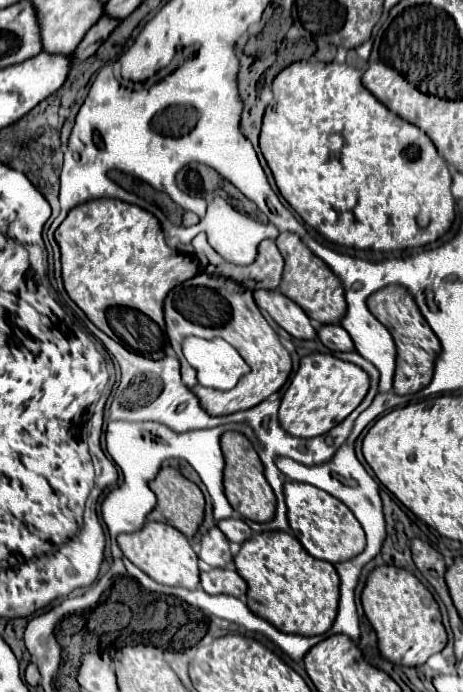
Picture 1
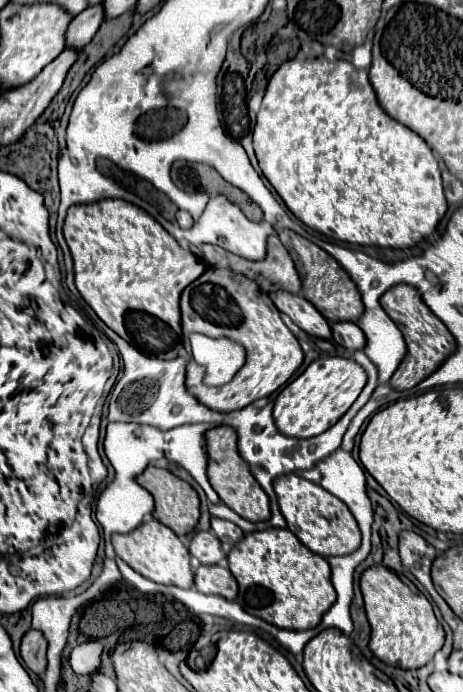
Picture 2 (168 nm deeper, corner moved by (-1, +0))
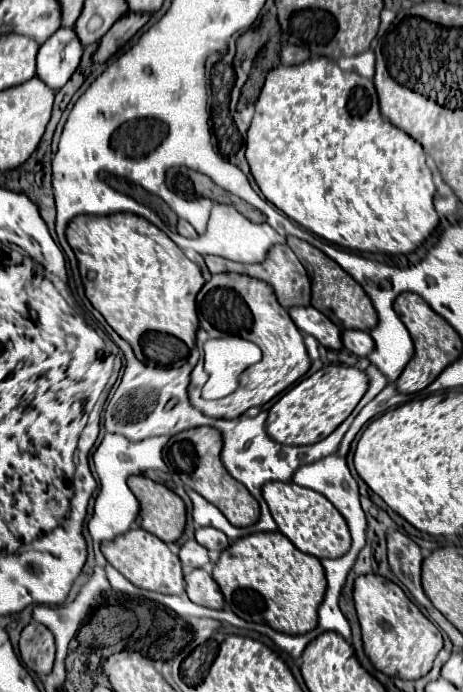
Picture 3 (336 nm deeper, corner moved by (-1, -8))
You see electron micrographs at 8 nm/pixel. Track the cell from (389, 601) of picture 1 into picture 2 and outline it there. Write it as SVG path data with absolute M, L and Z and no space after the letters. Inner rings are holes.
M371 566L361 574L359 586L371 624L369 648L381 662L399 668L421 668L441 650L445 642L443 626L437 622L429 600L411 580L385 566Z

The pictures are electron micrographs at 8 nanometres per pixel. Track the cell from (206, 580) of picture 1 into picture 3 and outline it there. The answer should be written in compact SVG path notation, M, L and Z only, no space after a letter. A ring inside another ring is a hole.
M203 568L185 574L185 590L187 590L187 596L191 598L191 602L195 602L195 604L209 606L209 608L225 606L225 600L223 600L223 594L221 594L217 582Z

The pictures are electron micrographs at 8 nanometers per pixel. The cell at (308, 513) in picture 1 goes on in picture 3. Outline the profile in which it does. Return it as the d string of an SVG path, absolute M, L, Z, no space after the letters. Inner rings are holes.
M267 482L263 486L263 498L279 526L301 552L315 558L341 558L351 548L351 532L341 512L319 492L297 486L295 482Z

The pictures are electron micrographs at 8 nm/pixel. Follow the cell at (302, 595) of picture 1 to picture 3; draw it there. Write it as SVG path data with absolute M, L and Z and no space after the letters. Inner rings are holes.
M259 532L235 540L215 562L213 578L225 596L227 608L239 618L269 624L285 634L305 634L317 626L317 610L327 590L321 562L297 550L281 532Z

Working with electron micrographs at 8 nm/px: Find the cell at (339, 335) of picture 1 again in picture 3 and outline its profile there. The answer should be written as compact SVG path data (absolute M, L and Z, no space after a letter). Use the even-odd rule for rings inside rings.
M345 330L341 338L343 338L343 346L357 356L369 356L375 346L373 338L361 330Z

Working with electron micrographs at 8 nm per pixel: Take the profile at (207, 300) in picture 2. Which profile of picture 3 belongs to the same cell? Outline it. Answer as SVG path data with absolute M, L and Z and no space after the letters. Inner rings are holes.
M215 274L209 282L203 284L203 288L197 294L197 314L199 314L199 328L205 330L211 338L217 336L217 330L221 334L231 334L231 336L241 336L249 342L255 342L263 358L261 362L253 364L243 376L241 376L241 386L221 398L221 400L203 400L199 398L201 384L207 380L204 372L204 359L201 357L191 373L189 382L189 400L191 404L205 412L207 416L215 418L237 418L251 406L263 406L283 390L287 390L291 384L295 384L299 378L305 376L305 372L311 366L311 358L305 350L303 336L299 328L293 324L289 318L287 310L279 306L273 288L257 278L243 276L243 274Z

